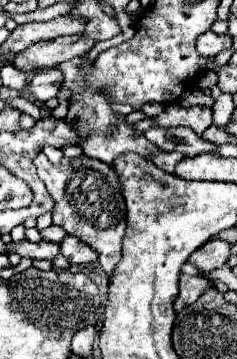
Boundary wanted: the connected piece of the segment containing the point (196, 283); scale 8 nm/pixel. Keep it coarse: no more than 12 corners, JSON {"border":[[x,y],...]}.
{"border":[[181,274],[175,312],[193,304],[211,286],[203,276]]}

